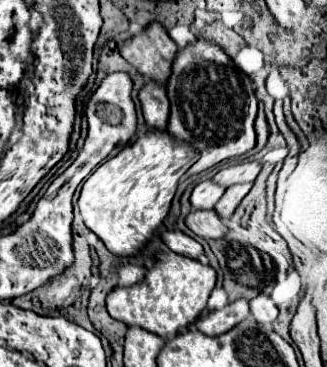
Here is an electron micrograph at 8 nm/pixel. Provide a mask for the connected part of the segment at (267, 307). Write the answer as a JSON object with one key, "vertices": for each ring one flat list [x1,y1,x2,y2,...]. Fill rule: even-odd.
{"vertices":[[267,295,253,297,249,301,249,309,251,309,251,315,255,317,255,321,261,321,261,325,271,325,275,321,275,317,279,315,275,303]]}

